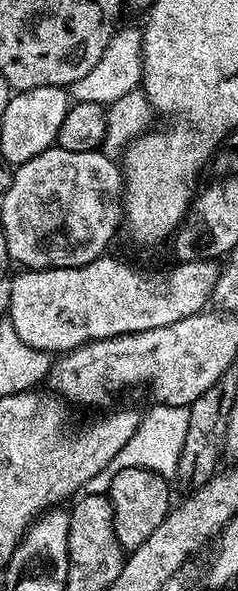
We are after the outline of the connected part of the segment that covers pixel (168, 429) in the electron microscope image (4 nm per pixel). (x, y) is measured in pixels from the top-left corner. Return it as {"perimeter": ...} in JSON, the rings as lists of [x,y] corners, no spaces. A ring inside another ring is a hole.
{"perimeter":[[[153,403],[150,406],[150,411],[147,410],[142,414],[141,420],[139,421],[139,429],[135,429],[135,433],[131,436],[131,441],[127,441],[127,445],[123,445],[123,449],[119,449],[119,453],[115,453],[115,457],[111,457],[111,461],[108,462],[106,466],[99,473],[95,473],[95,477],[91,477],[85,483],[83,488],[84,494],[86,495],[105,495],[109,490],[109,486],[111,485],[111,481],[115,477],[115,473],[119,473],[119,469],[131,469],[134,467],[135,469],[147,469],[148,471],[153,471],[156,475],[160,475],[162,477],[173,477],[176,476],[177,466],[179,465],[179,453],[183,453],[183,441],[187,438],[187,421],[189,420],[189,408],[187,407],[176,407],[175,405],[163,405],[162,403]]]}

